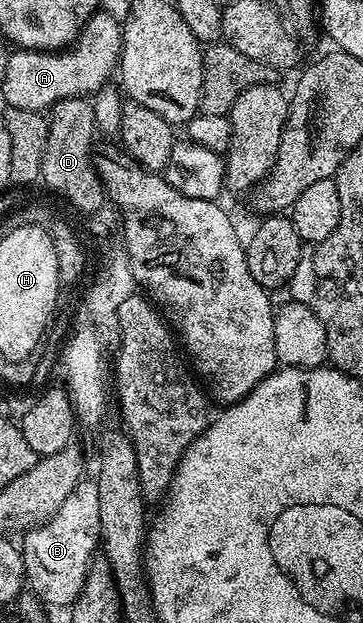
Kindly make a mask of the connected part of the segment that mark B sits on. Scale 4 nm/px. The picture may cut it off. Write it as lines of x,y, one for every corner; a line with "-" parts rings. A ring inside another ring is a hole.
82,479
67,494
67,499
50,520
24,533
19,547
25,560
25,579
32,595
41,599
42,605
72,605
83,590
89,564
102,543
99,522
99,490
92,479

